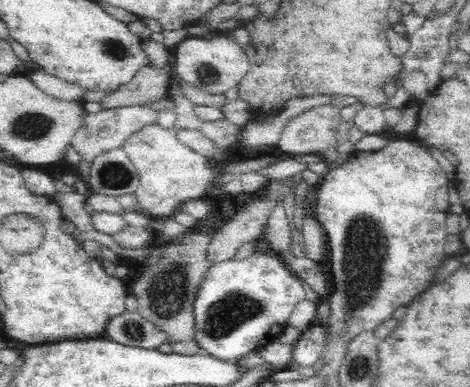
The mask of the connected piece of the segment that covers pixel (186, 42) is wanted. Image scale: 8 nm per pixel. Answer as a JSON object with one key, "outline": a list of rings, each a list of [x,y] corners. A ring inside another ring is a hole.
{"outline":[[[231,35],[212,37],[212,39],[188,36],[174,47],[174,52],[176,78],[210,93],[224,93],[240,84],[250,69],[245,47],[238,44]]]}

